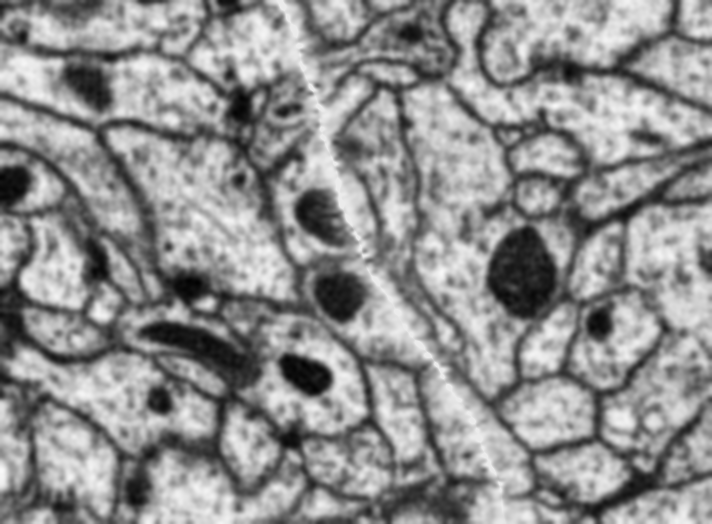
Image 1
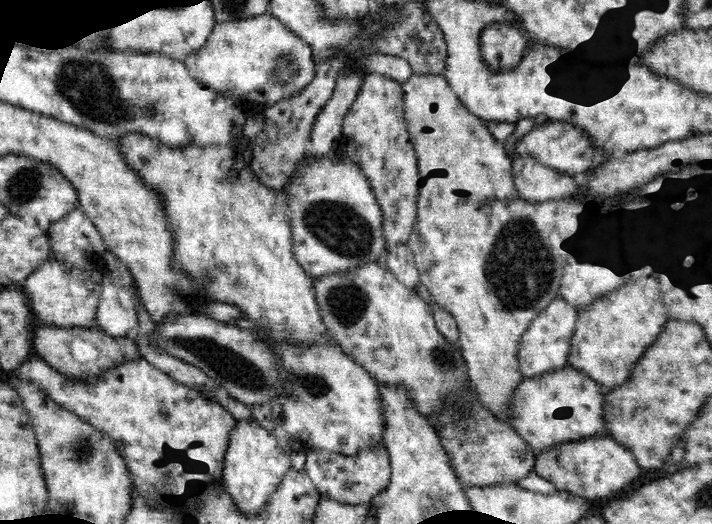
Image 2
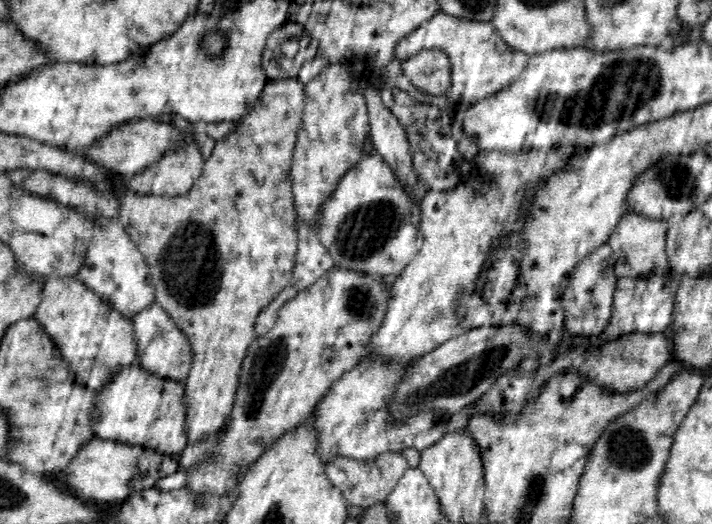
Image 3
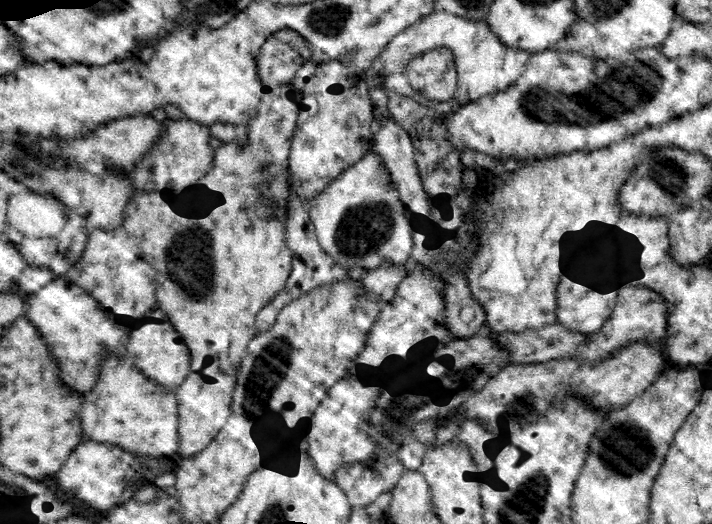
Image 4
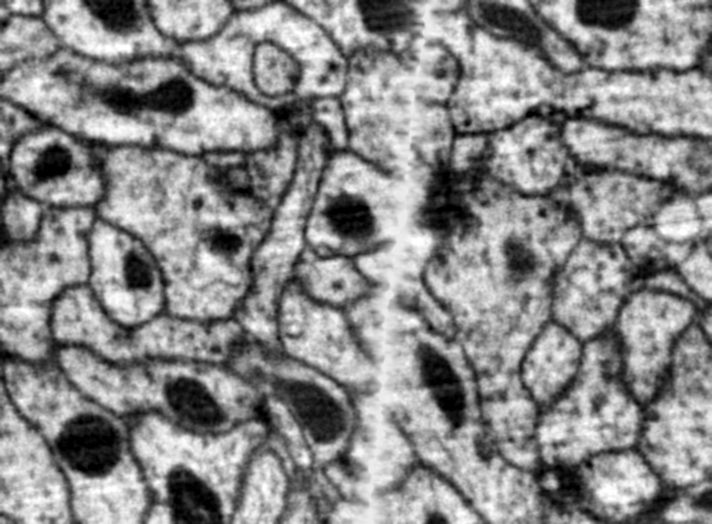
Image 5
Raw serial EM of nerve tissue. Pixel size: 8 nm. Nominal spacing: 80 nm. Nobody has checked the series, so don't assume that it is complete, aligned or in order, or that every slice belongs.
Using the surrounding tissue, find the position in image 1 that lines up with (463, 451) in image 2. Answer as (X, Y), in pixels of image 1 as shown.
(463, 443)

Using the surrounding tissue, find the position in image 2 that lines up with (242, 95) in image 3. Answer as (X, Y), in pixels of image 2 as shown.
(469, 95)

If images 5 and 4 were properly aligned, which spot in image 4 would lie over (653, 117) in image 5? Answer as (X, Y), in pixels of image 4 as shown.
(57, 110)

